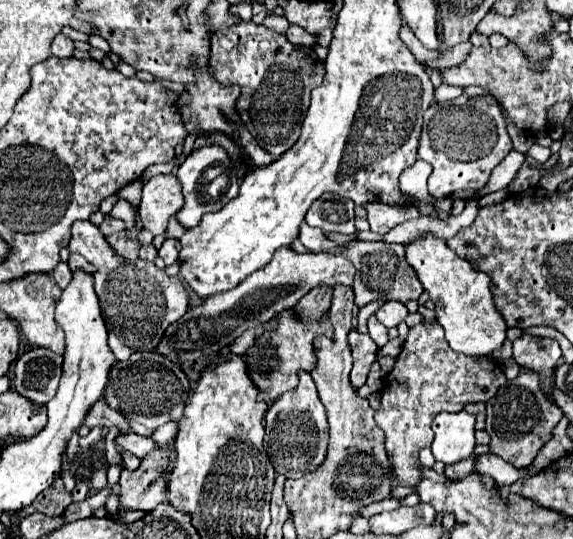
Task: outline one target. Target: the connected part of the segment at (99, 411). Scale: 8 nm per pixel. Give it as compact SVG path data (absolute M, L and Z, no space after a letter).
M97 400L97 402L91 406L91 410L87 412L87 418L85 418L85 426L89 426L89 428L95 428L95 426L101 426L101 428L103 428L103 426L107 426L107 428L119 426L121 432L127 432L127 430L129 430L125 418L123 418L117 410L109 408L105 400Z

